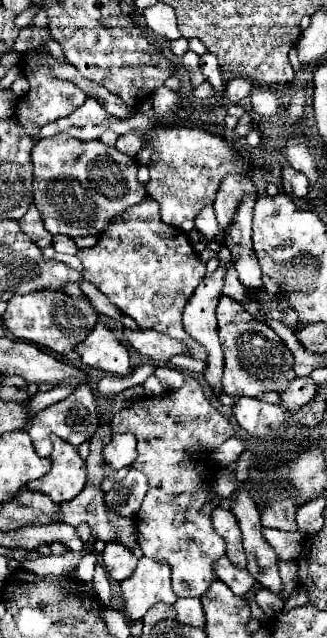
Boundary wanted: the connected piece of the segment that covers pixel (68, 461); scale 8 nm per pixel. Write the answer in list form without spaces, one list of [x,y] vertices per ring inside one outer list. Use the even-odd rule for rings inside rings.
[[[51,434],[51,442],[53,442],[53,454],[49,456],[53,462],[51,470],[43,478],[29,482],[27,488],[31,492],[47,494],[57,504],[69,502],[85,488],[87,482],[85,462],[77,454],[77,450],[71,444],[63,442],[59,436]]]

